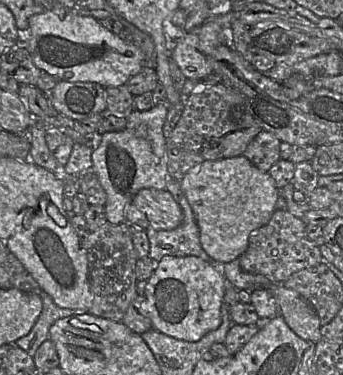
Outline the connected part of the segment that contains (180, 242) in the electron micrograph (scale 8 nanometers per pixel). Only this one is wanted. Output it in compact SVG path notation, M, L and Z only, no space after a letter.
M168 178L165 190L171 193L180 205L183 221L172 230L145 229L150 244L149 257L158 262L168 255L195 256L219 268L219 262L212 260L201 245L199 228L180 181Z

